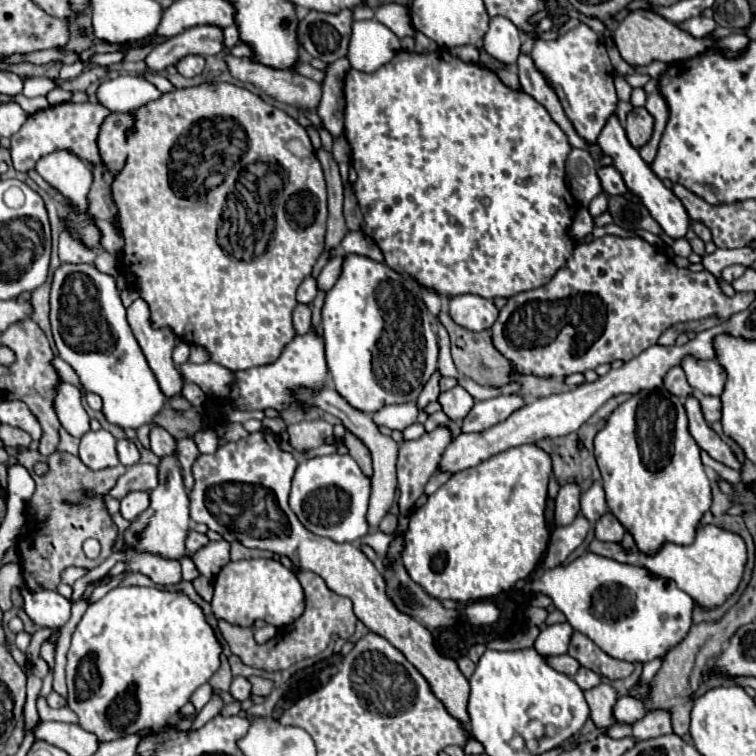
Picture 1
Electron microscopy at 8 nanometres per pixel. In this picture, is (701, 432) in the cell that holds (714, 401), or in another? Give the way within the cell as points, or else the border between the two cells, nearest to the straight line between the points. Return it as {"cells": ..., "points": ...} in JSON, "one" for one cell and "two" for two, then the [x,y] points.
{"cells":"two","points":[[695,393],[695,395],[698,397],[698,400],[700,401],[700,406],[704,418],[706,419],[706,422],[709,425],[711,425]]}

